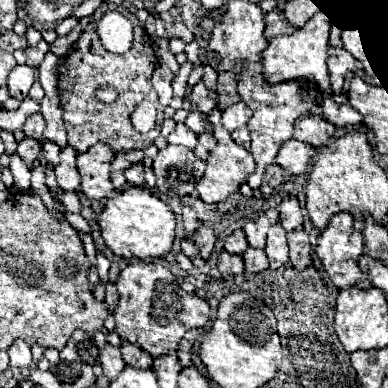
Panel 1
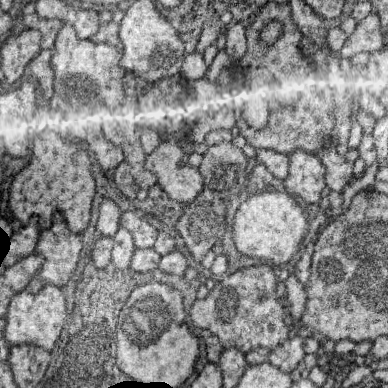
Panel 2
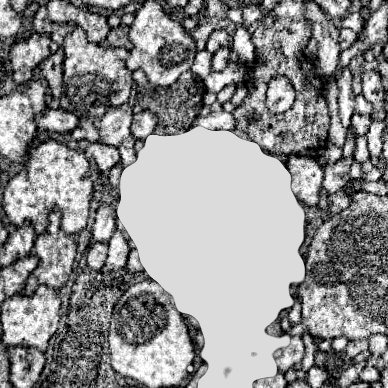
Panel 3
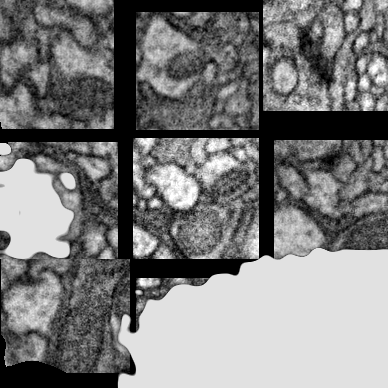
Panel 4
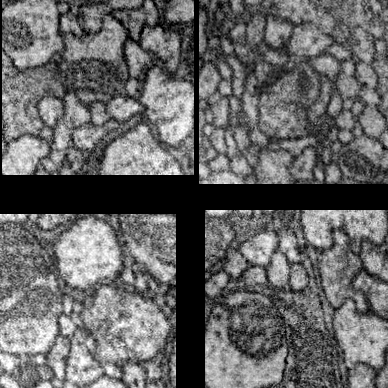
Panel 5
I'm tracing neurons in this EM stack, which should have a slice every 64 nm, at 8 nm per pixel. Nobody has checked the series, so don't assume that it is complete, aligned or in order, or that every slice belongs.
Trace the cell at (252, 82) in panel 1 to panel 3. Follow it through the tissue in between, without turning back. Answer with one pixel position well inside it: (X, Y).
(115, 127)

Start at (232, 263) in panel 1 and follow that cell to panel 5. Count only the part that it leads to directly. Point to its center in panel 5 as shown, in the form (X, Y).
(213, 287)

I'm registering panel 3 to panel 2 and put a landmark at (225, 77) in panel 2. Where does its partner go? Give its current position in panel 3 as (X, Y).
(232, 74)

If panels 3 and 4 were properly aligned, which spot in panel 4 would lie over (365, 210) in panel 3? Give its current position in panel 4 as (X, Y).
(380, 220)

